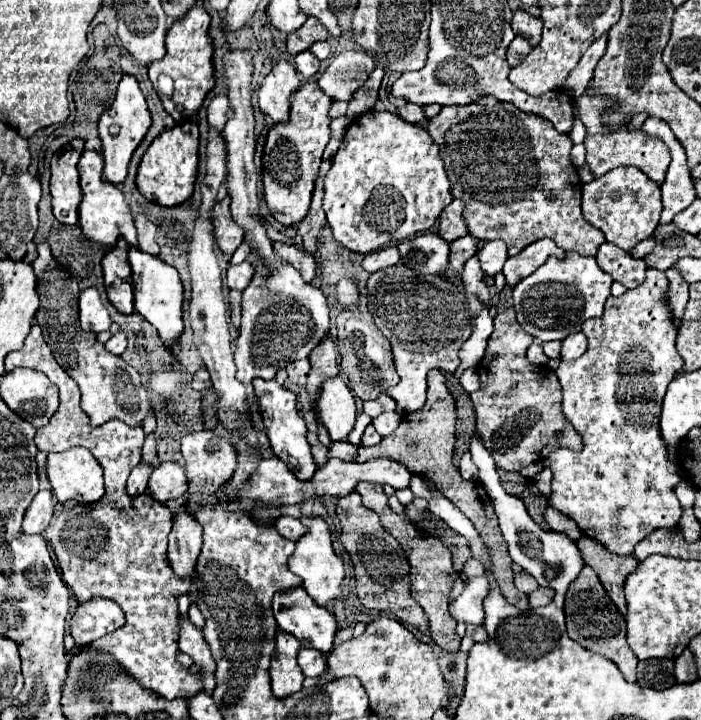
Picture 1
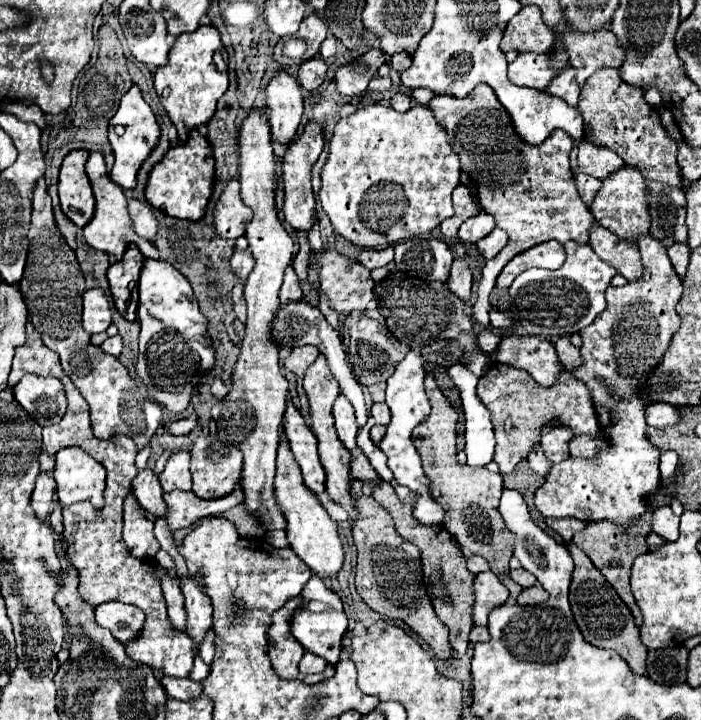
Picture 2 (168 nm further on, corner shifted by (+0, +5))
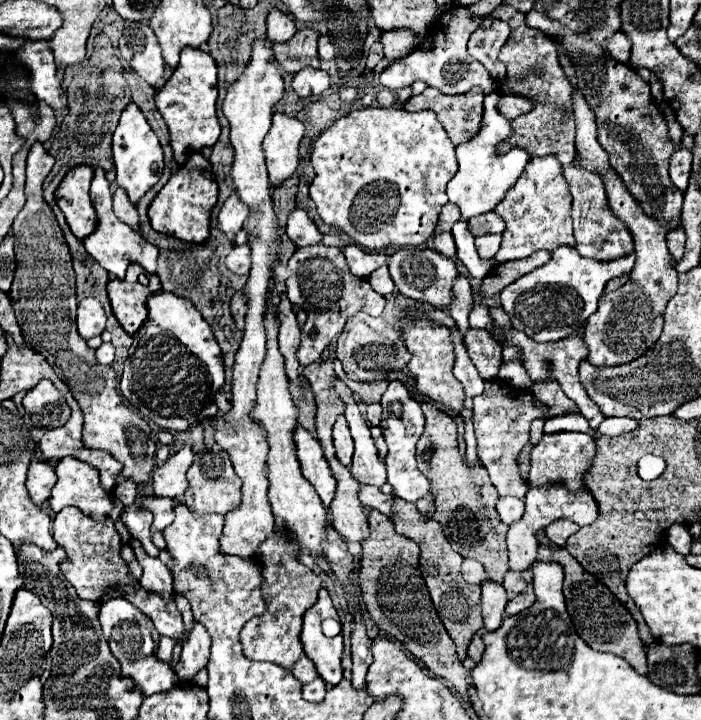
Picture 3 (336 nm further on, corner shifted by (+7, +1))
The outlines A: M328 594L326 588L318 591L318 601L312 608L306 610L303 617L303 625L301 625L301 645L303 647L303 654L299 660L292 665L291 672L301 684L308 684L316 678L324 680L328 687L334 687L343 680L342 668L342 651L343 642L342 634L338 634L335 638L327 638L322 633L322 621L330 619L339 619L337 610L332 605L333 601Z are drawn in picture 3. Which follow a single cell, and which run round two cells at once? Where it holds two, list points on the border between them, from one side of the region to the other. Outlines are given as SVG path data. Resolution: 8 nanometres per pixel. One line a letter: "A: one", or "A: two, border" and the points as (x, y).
A: two, border (304, 652), (312, 662), (315, 672), (319, 677)

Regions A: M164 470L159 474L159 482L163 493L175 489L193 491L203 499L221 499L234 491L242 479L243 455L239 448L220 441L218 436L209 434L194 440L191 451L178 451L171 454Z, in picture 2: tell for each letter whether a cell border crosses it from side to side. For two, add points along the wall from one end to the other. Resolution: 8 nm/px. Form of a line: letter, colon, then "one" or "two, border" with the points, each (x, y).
A: two, border (190, 452), (189, 471), (192, 490)

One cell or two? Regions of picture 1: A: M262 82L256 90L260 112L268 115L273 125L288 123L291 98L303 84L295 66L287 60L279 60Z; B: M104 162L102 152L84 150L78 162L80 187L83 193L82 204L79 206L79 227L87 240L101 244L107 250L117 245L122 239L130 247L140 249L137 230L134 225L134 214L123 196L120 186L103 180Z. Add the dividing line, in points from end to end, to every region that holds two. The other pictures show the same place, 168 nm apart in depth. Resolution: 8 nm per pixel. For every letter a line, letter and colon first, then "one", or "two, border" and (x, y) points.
A: one
B: one

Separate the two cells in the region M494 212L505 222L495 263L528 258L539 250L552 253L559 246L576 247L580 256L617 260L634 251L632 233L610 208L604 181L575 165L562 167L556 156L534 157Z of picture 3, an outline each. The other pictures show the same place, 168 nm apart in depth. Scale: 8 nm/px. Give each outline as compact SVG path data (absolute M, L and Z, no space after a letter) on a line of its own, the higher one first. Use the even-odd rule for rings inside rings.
M556 156L534 157L526 164L514 187L508 190L504 200L494 212L505 222L501 246L495 263L503 264L528 258L539 250L552 253L559 246L575 247L571 217L572 195L562 174L562 166Z
M575 165L564 166L562 174L572 195L571 217L575 247L580 256L599 261L617 260L634 251L632 233L610 208L604 181L592 171Z

